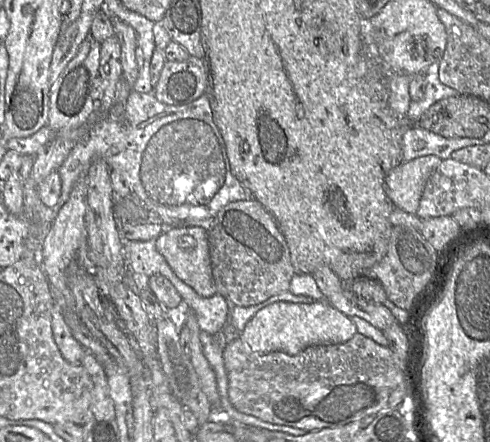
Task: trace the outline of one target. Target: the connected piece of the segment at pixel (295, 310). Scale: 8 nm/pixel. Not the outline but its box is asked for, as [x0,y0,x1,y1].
[240,299,357,355]

